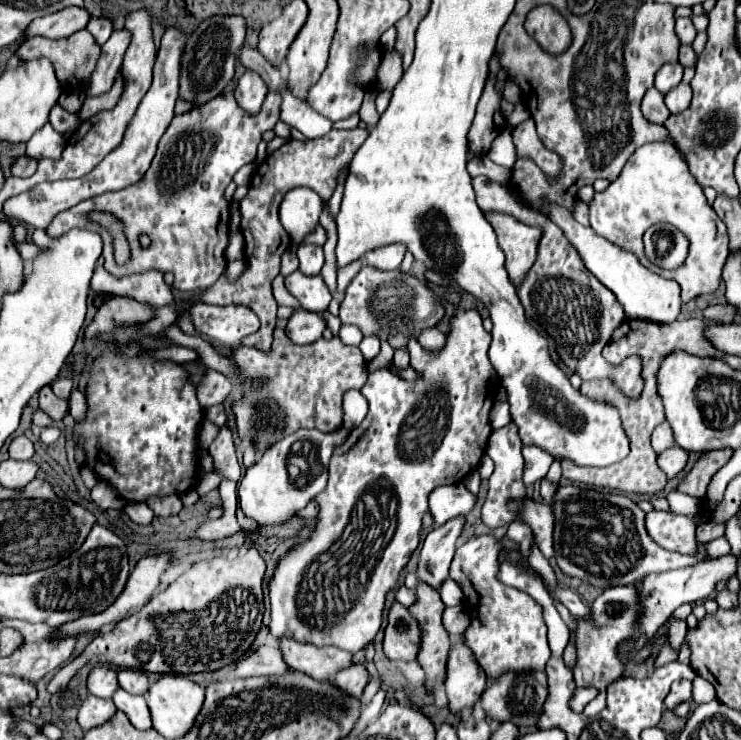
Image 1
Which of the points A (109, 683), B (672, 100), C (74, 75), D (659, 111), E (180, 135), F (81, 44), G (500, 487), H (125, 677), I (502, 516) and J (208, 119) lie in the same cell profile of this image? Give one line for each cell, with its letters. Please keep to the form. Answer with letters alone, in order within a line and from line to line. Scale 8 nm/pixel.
A
B
C F
D
E J
G I
H

